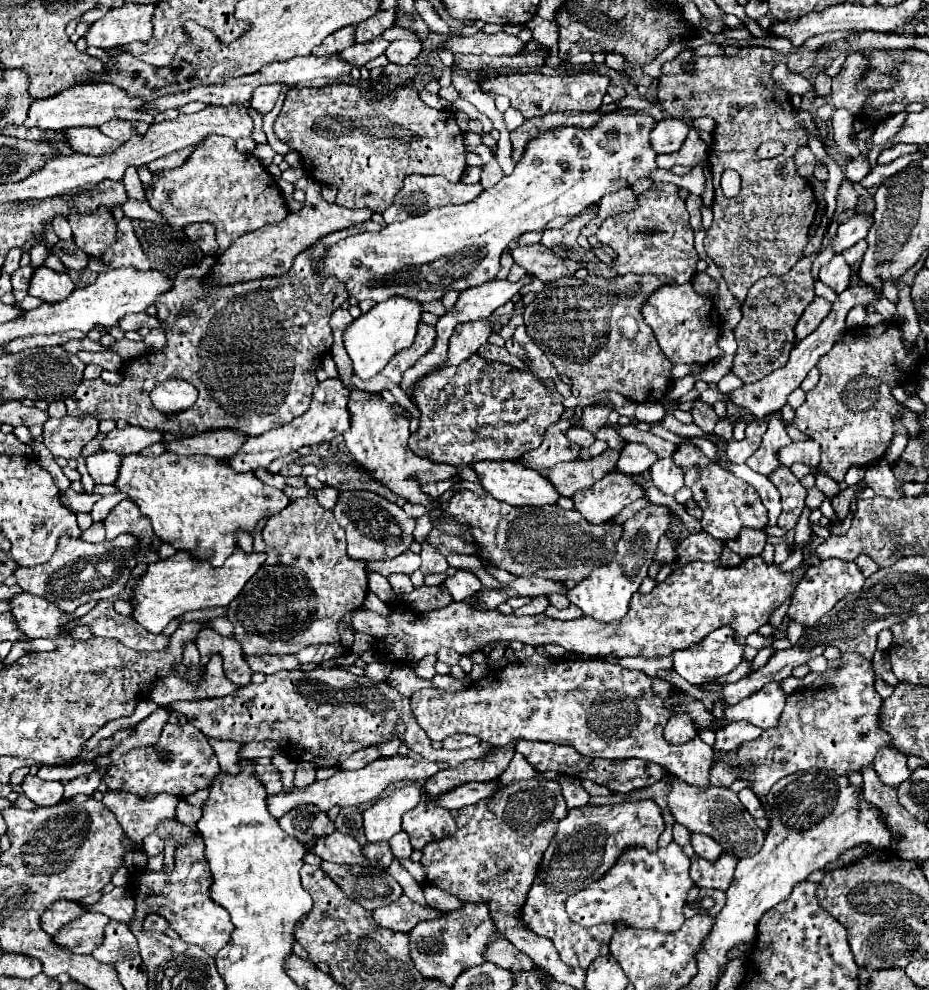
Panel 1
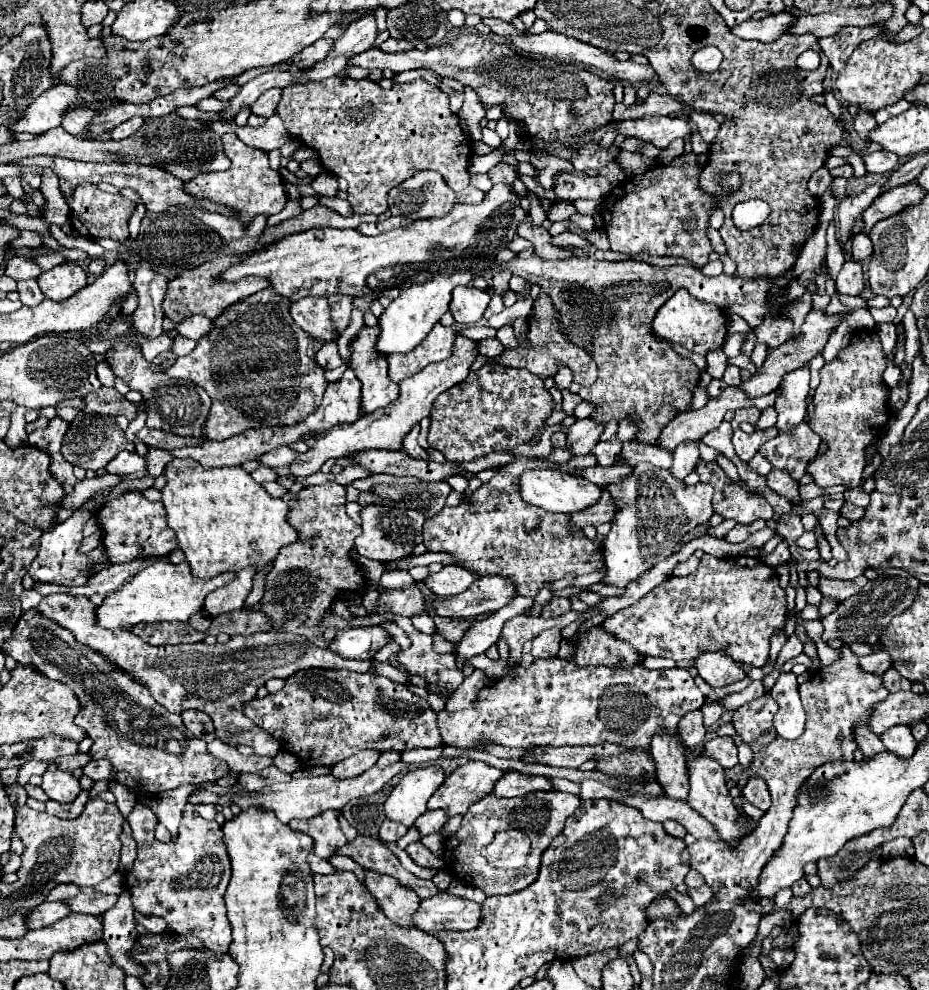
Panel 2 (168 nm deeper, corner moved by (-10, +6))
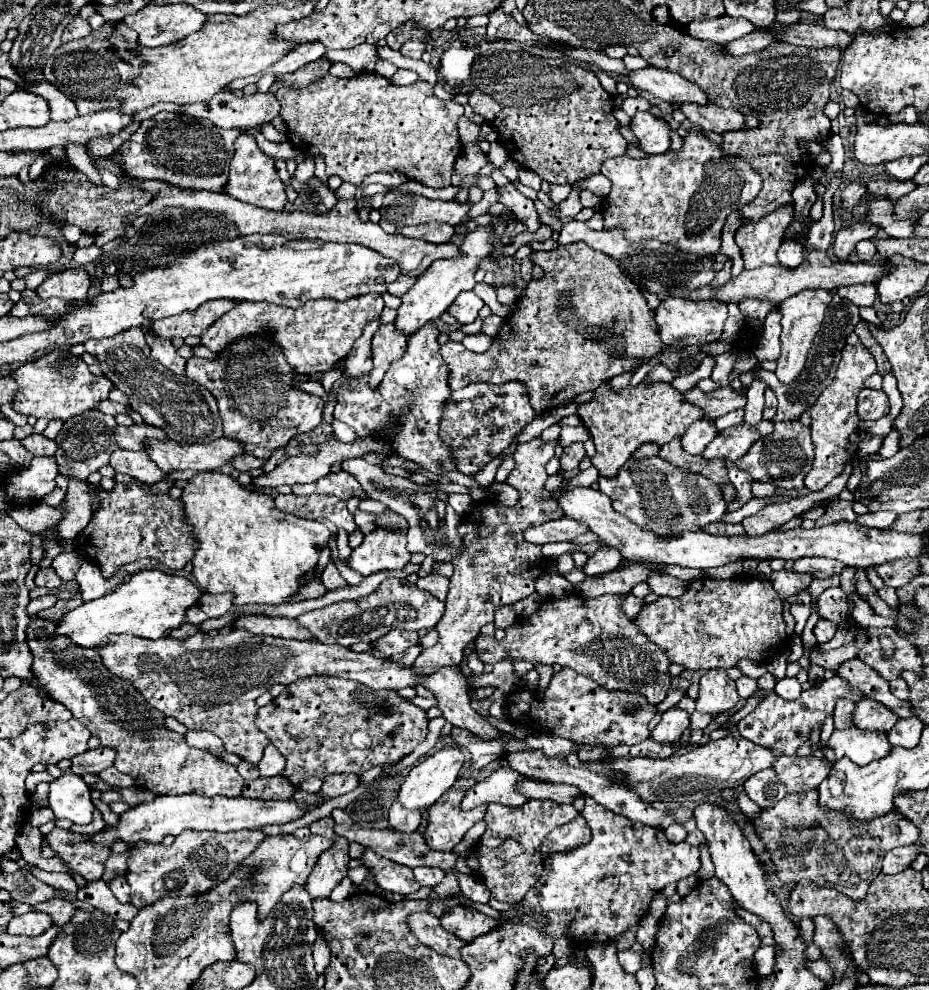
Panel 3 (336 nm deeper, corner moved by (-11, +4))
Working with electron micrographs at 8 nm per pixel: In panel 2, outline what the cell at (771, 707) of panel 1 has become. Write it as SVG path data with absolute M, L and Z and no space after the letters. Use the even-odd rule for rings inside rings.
M781 673L769 695L779 703L779 711L773 721L777 733L783 739L797 739L805 727L805 711L801 707L795 675Z

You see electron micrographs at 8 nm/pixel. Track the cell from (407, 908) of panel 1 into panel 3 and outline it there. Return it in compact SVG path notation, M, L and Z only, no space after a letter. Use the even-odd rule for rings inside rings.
M456 905L454 909L442 913L440 921L448 933L462 937L462 941L470 941L478 935L484 935L498 925L498 921L494 917L482 915L476 909L466 907L466 905Z

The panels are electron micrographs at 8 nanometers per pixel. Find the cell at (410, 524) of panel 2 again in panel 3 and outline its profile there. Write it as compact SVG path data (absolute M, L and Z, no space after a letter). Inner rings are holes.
M376 527L364 535L360 547L350 555L350 567L364 577L382 569L404 569L412 553L406 549L406 531Z

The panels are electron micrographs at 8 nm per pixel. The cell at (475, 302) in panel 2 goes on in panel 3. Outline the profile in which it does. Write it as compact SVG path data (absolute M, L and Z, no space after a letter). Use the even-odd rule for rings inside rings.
M462 293L458 297L458 301L454 301L454 305L450 305L448 313L458 319L458 323L466 325L466 323L472 323L476 317L478 317L478 311L484 307L484 301L474 293Z

